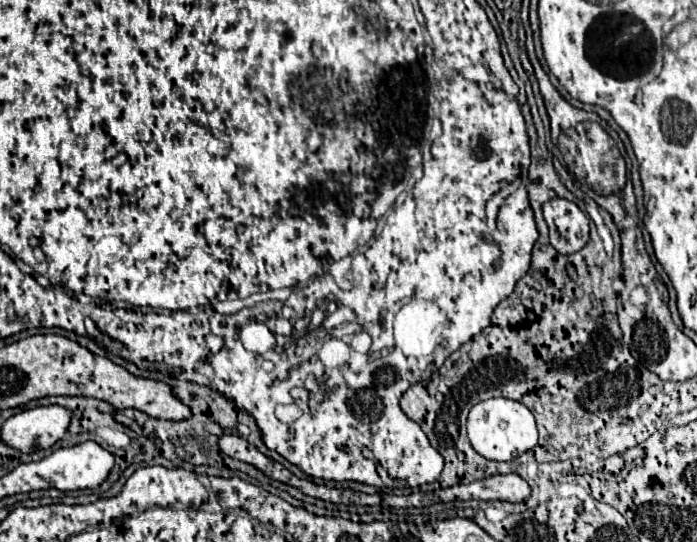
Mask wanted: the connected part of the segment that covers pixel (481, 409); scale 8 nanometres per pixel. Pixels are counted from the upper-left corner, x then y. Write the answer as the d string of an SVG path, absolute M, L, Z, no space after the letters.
M498 397L498 399L480 401L470 409L468 439L482 457L494 461L510 461L514 457L520 457L522 453L526 453L538 443L538 431L536 431L534 415L526 405L514 399Z

